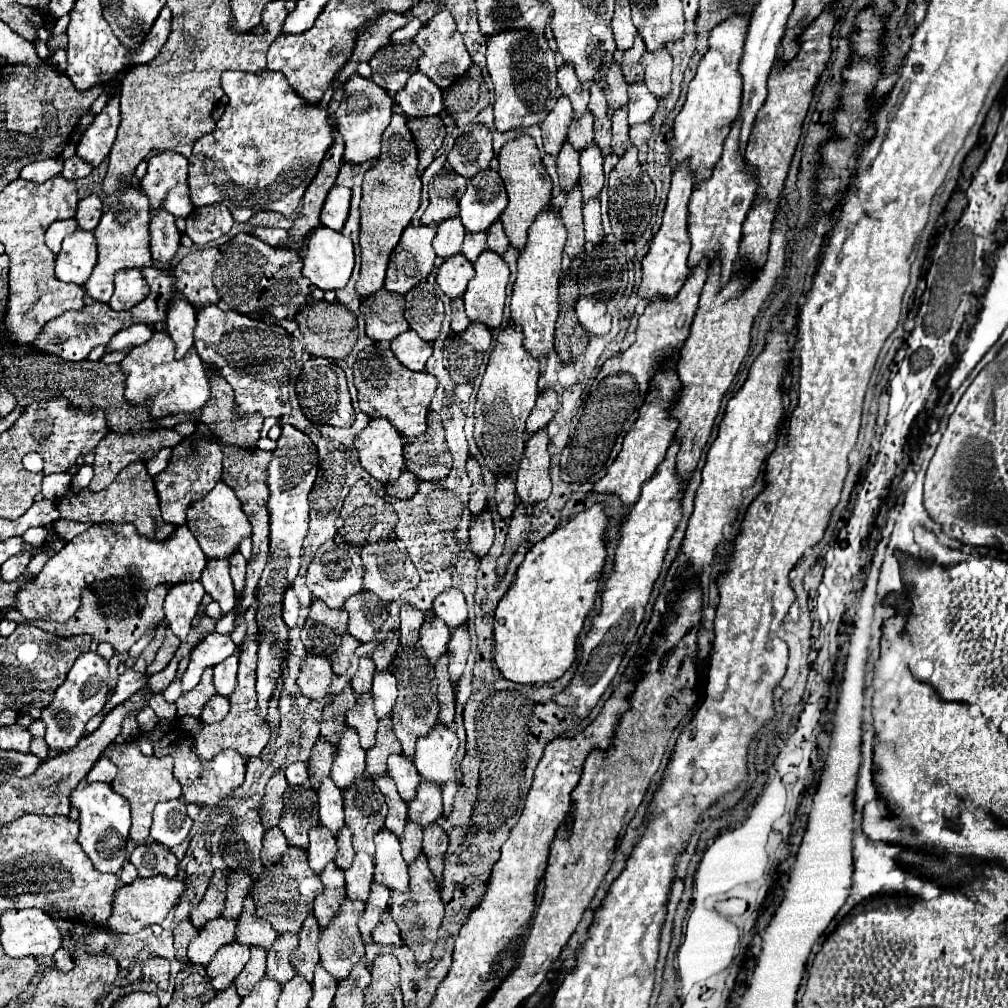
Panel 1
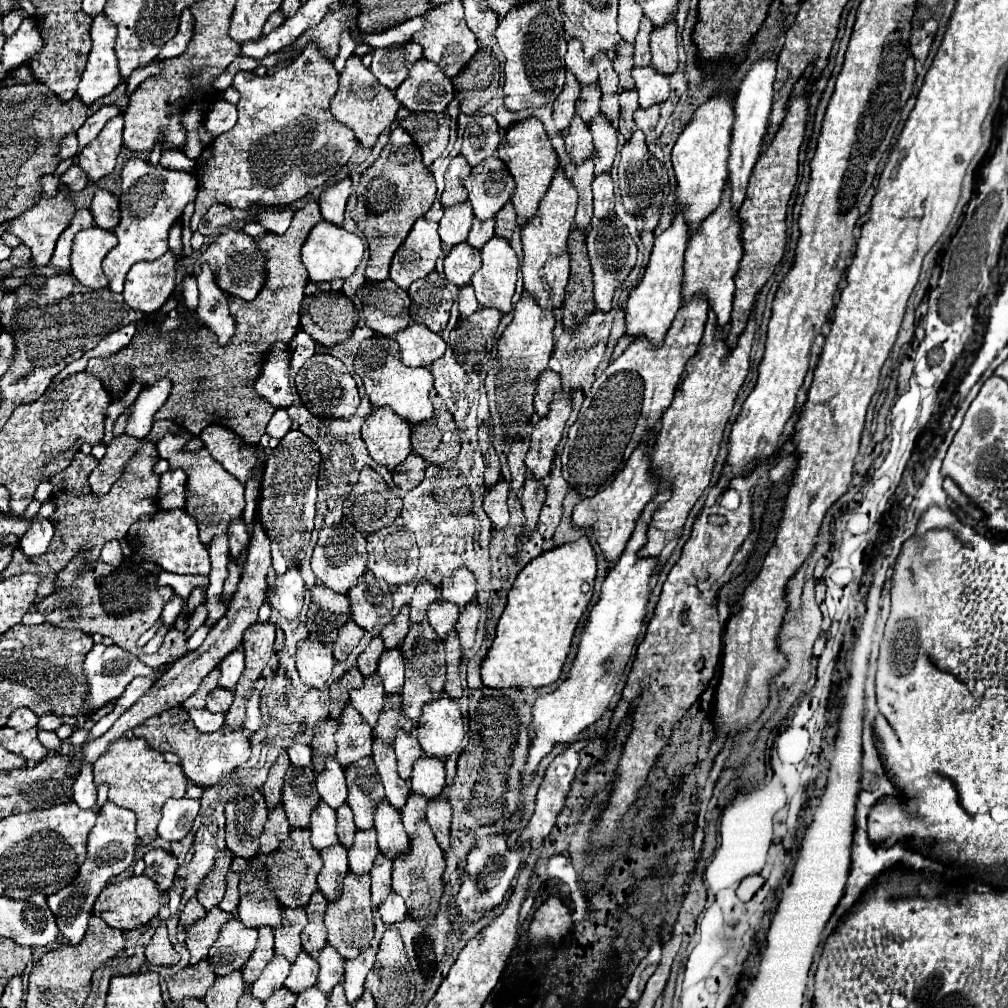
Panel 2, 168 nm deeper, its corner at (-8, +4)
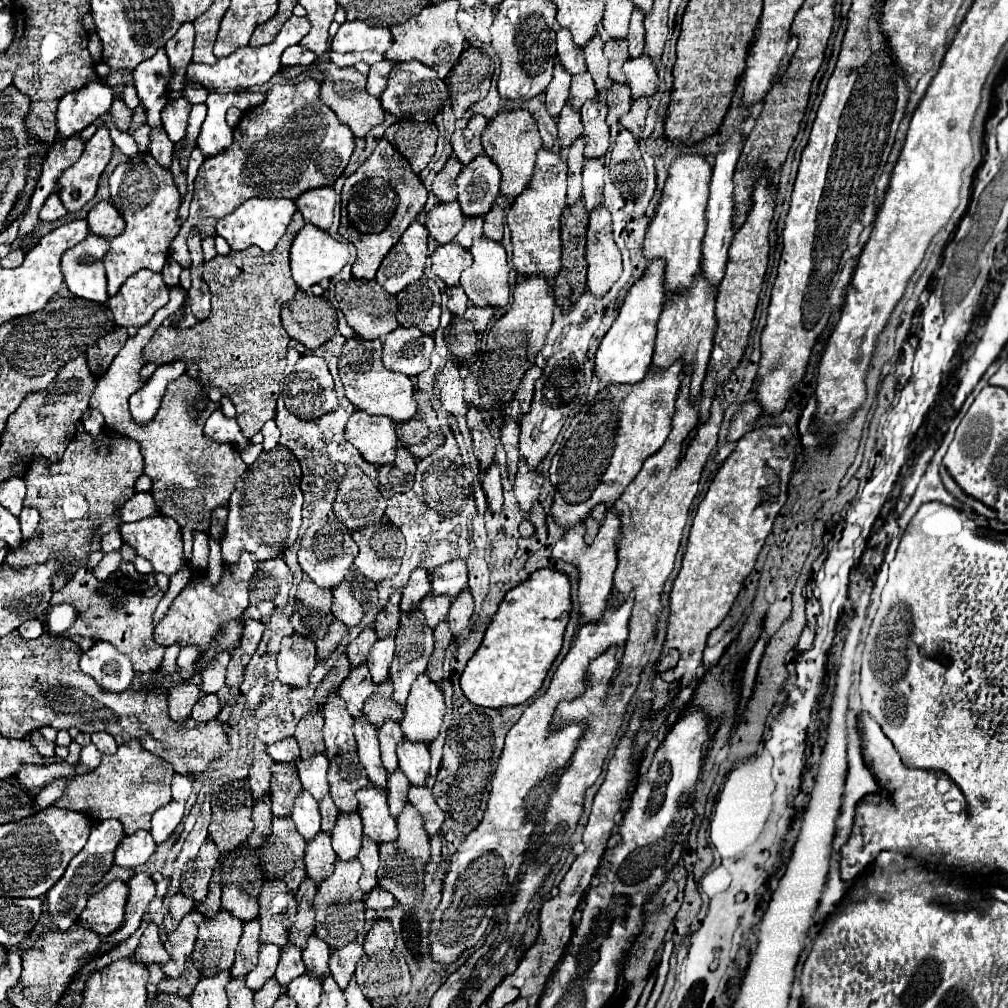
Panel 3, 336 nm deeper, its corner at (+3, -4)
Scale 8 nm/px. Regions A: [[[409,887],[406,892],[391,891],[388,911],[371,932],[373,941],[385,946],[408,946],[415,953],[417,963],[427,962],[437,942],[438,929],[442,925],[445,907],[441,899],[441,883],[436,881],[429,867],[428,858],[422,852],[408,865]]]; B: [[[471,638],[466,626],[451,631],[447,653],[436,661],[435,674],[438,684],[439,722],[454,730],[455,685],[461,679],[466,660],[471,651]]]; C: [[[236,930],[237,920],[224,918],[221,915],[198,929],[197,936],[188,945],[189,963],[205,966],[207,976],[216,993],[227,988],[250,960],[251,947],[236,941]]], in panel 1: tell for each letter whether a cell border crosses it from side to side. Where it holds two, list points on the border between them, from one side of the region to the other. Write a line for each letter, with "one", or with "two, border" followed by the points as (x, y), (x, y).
A: two, border (388, 910), (398, 928), (402, 943)
B: two, border (447, 652), (447, 671), (449, 678), (455, 684)
C: two, border (235, 941), (225, 943), (213, 955), (205, 967)

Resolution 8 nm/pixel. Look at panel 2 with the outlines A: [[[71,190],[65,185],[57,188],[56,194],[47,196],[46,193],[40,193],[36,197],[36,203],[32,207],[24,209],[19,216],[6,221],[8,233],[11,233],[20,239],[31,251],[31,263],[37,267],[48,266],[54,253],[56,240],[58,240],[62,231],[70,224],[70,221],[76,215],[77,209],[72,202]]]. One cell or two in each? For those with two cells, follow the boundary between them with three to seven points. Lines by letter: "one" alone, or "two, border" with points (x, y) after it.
A: one

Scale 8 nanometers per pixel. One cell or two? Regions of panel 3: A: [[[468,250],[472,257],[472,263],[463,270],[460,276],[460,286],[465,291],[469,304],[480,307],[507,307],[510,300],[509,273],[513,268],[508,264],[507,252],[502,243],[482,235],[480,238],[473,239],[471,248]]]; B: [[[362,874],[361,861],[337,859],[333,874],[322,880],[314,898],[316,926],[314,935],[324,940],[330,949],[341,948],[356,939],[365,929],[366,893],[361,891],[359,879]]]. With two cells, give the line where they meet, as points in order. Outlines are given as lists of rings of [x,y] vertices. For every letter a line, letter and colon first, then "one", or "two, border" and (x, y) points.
A: one
B: one

